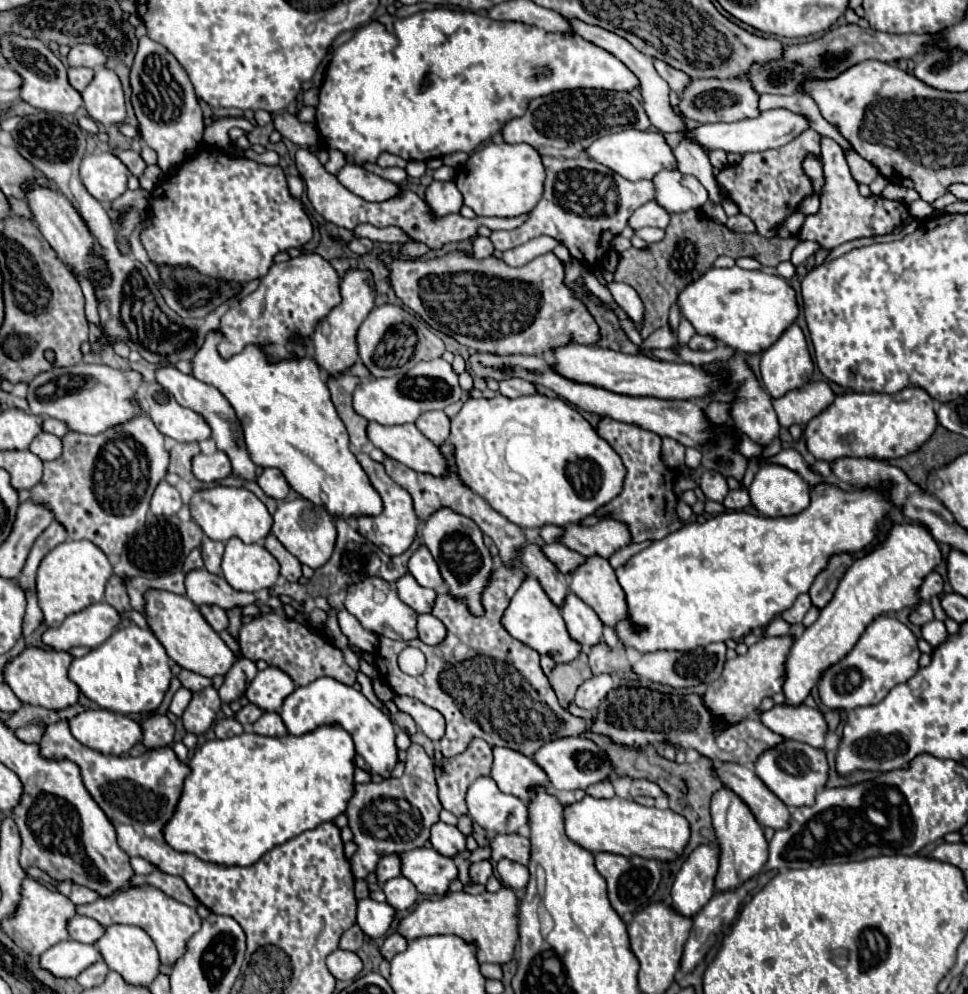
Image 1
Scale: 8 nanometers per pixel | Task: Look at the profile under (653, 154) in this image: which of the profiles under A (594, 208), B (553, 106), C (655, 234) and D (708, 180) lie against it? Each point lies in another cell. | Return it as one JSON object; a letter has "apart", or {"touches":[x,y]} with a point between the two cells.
{"A":{"touches":[614,171]},"B":{"touches":[614,132]},"C":"apart","D":{"touches":[674,158]}}

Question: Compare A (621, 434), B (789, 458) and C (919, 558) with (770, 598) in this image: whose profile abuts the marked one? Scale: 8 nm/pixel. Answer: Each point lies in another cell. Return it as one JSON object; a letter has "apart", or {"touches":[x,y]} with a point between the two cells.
{"A":{"touches":[669,533]},"B":{"touches":[817,482]},"C":{"touches":[866,550]}}

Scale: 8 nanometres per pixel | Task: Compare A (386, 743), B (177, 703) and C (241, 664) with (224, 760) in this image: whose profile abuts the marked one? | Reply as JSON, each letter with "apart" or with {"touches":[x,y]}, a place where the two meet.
{"A":{"touches":[332,723]},"B":"apart","C":"apart"}

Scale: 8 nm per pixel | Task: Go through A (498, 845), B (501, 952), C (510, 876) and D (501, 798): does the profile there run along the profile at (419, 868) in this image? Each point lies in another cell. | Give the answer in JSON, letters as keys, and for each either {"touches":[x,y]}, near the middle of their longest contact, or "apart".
{"A":"apart","B":{"touches":[435,897]},"C":"apart","D":"apart"}

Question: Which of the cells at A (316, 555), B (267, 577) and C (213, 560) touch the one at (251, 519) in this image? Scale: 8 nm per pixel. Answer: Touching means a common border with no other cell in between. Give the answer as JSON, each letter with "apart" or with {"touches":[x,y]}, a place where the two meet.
{"A":{"touches":[272,524]},"B":{"touches":[242,540]},"C":{"touches":[214,539]}}

